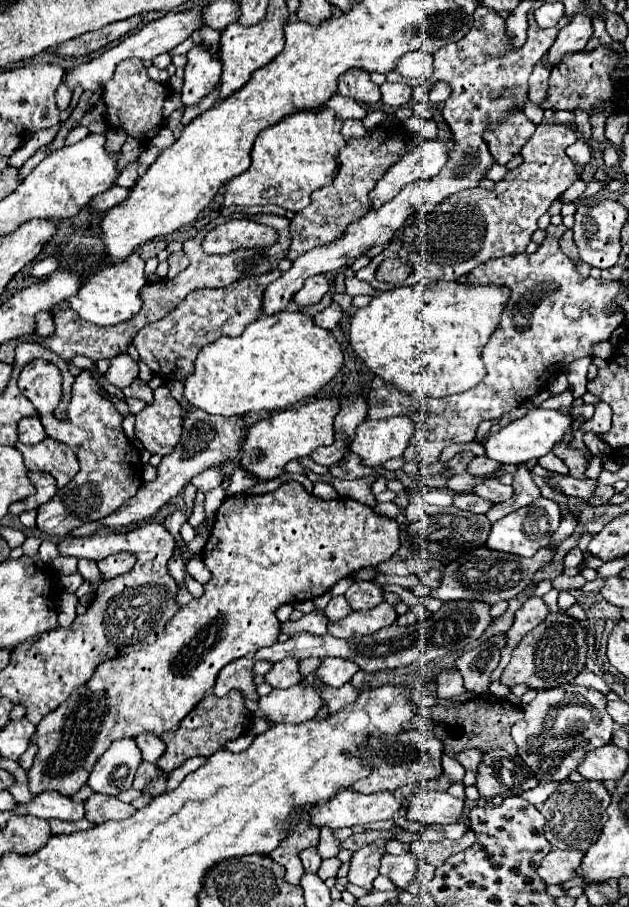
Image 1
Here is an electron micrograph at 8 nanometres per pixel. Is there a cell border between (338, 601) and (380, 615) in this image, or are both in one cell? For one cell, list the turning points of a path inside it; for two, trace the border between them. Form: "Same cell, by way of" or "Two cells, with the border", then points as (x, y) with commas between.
Two cells, with the border (329, 621), (338, 622), (339, 620), (345, 618), (345, 616), (347, 616), (347, 614), (350, 614), (352, 611)

